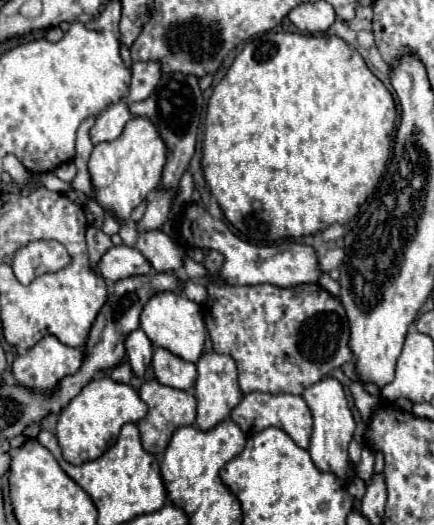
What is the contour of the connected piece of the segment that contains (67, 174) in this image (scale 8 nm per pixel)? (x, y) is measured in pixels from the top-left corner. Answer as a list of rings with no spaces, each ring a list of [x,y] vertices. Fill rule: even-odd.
[[[65,162],[65,164],[61,164],[57,170],[53,170],[53,174],[57,174],[61,180],[65,180],[65,182],[71,182],[73,178],[75,178],[75,174],[77,174],[77,168],[75,168],[75,164],[73,162]]]

